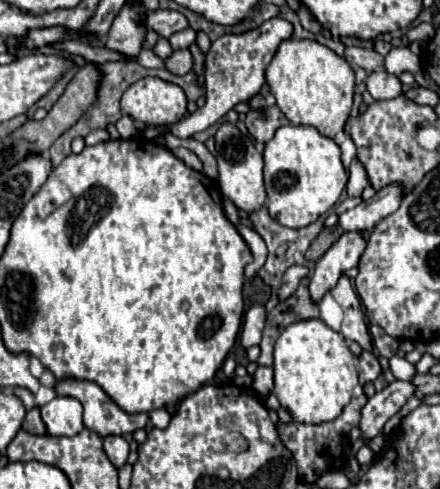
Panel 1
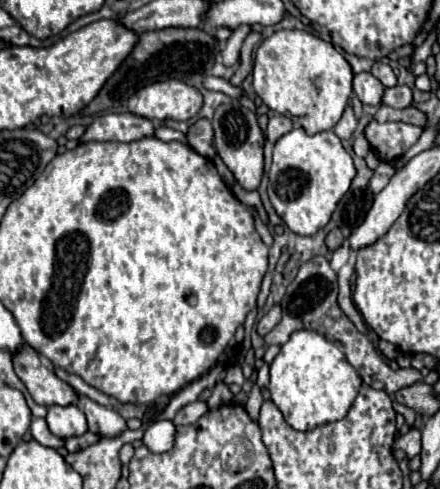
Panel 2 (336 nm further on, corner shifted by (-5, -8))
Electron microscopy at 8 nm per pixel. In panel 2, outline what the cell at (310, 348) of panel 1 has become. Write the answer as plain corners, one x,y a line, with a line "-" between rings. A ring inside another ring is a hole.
315,330
293,332
271,362
271,400
283,412
285,422
301,432
341,420
349,412
359,386
361,380
345,354

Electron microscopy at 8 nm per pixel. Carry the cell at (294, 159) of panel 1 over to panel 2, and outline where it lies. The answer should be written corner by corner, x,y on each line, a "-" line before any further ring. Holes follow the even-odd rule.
293,128
275,142
273,164
269,170
269,200
291,232
311,236
327,226
337,202
349,190
353,178
353,158
345,152
335,132
325,130
307,136
303,128

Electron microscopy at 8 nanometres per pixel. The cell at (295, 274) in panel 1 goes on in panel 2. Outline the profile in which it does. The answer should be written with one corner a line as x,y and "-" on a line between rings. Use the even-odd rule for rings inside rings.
275,304
275,306
273,306
267,314
263,314
263,318
259,320
257,332
259,332
261,336
269,334
269,332
279,324
279,320
281,320
281,304

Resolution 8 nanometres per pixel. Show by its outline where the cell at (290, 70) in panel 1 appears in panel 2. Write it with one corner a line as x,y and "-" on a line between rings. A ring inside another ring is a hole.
277,30
265,38
255,56
253,86
257,96
271,110
293,118
307,134
333,130
341,120
351,94
355,92
363,104
379,106
383,98
383,84
369,72
355,74
349,62
333,48
303,30

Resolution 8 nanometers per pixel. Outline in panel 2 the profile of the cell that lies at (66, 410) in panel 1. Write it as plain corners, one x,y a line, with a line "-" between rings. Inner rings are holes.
49,406
45,420
49,430
59,438
81,436
87,432
87,420
77,406

